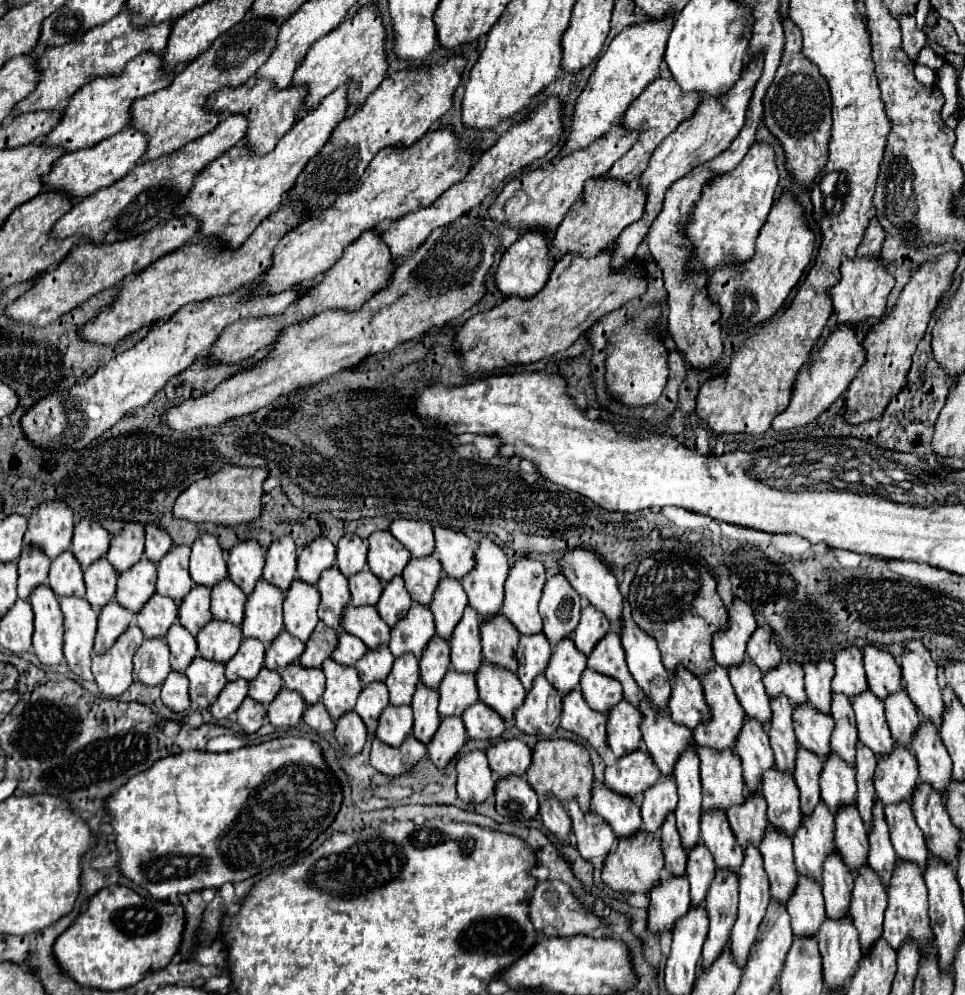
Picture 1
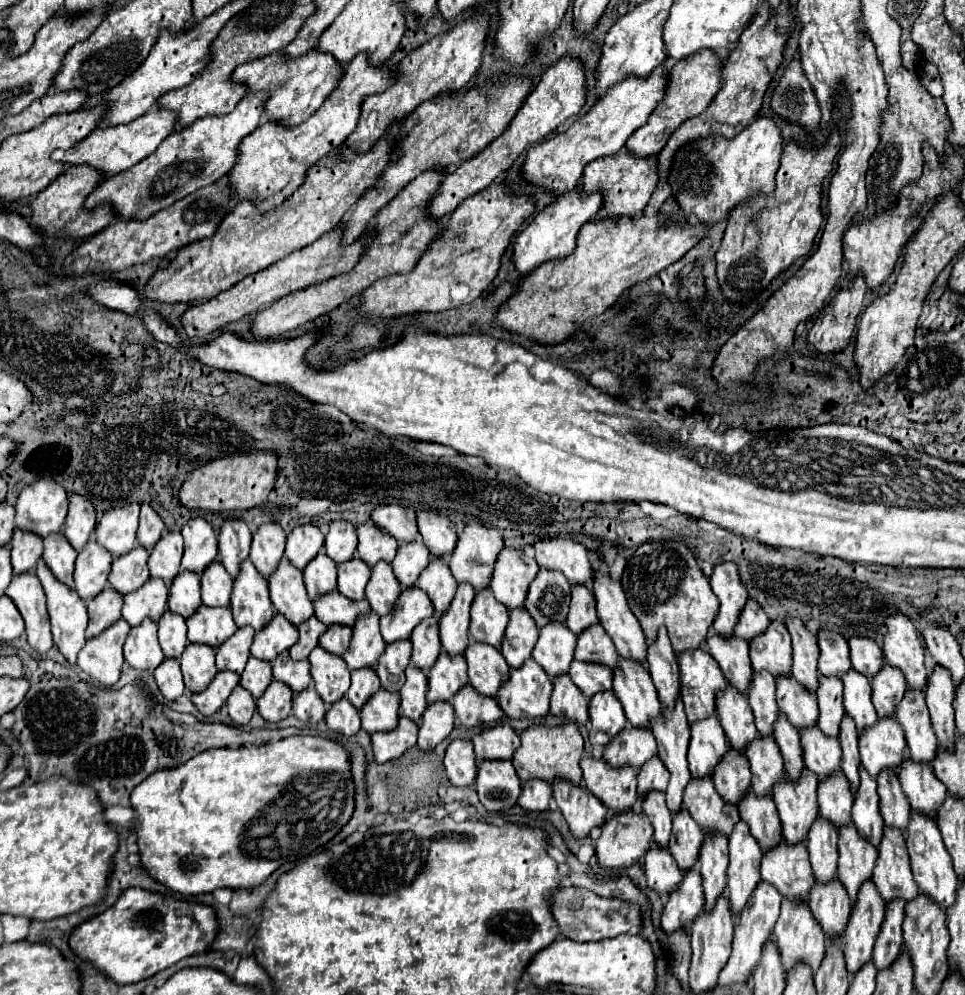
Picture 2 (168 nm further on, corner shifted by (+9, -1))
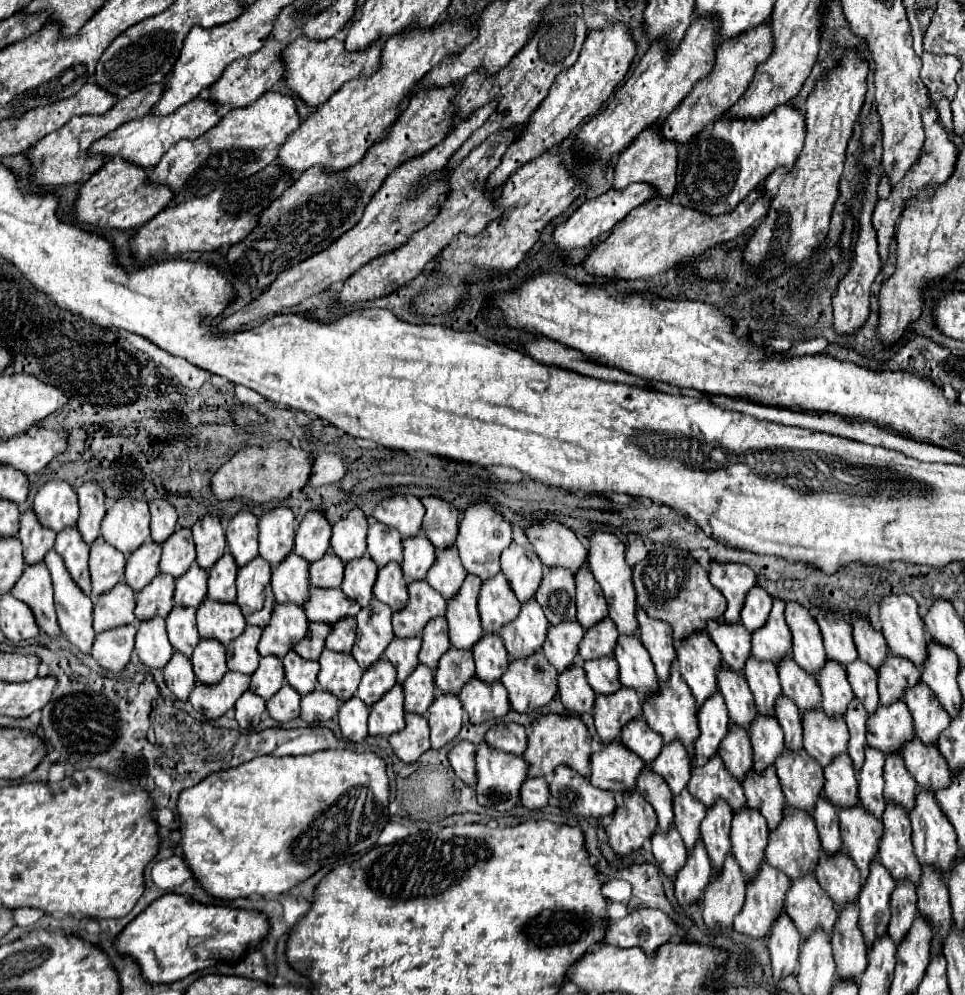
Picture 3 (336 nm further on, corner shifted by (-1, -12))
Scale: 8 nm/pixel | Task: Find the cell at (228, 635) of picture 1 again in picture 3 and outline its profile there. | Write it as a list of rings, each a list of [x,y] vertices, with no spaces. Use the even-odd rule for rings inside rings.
[[[206,597],[196,609],[196,625],[202,639],[216,639],[228,645],[234,637],[242,635],[246,621],[236,603],[222,603]]]

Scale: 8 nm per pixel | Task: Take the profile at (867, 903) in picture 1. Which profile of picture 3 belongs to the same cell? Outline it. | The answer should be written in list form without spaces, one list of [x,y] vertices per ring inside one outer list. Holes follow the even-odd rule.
[[[860,803],[852,807],[840,807],[838,817],[840,817],[840,833],[844,841],[844,851],[852,857],[864,881],[872,859],[878,855],[882,821],[874,817],[872,813],[868,813]]]

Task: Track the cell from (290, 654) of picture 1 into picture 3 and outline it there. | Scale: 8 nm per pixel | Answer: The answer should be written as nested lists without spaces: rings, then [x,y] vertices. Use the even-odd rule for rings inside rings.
[[[274,603],[272,617],[262,629],[262,637],[258,643],[258,653],[284,657],[294,645],[306,635],[308,619],[300,605],[294,603]]]

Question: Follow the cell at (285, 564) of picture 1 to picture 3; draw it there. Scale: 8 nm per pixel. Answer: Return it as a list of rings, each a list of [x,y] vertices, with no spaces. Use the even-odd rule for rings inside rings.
[[[286,505],[274,507],[260,517],[260,555],[270,563],[270,567],[278,565],[278,561],[282,561],[292,551],[294,533],[294,513]]]

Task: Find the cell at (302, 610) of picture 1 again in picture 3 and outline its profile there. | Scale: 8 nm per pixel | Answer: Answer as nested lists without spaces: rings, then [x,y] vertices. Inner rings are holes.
[[[294,551],[272,571],[272,591],[278,603],[294,601],[302,607],[308,597],[308,561]]]

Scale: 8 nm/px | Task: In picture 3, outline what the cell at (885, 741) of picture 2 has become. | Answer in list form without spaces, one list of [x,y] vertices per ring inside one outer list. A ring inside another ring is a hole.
[[[904,699],[892,705],[878,705],[874,715],[868,717],[866,729],[868,745],[882,753],[896,753],[902,749],[904,741],[914,737],[912,717]]]

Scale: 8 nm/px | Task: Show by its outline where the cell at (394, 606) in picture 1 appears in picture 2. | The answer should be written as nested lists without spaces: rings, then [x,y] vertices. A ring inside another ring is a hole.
[[[378,562],[372,568],[372,576],[366,586],[366,600],[370,602],[372,610],[378,616],[386,616],[396,604],[400,592],[402,588],[396,582],[396,576],[392,574],[392,566],[386,562]]]

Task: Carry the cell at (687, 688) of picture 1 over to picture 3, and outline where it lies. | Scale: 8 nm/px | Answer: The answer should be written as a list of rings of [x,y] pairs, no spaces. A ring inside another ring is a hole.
[[[642,607],[636,609],[636,619],[640,625],[640,641],[652,657],[658,679],[666,681],[666,677],[670,675],[670,665],[676,659],[672,627],[666,621],[656,621],[648,617]]]

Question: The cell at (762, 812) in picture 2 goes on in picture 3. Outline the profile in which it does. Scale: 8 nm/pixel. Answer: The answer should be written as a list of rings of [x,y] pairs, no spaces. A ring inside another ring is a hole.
[[[770,765],[762,773],[750,769],[750,773],[746,773],[746,779],[742,781],[742,785],[744,785],[744,795],[746,795],[748,807],[760,809],[760,813],[766,817],[770,829],[778,827],[786,801],[784,801],[784,793],[780,789],[780,781],[778,781],[774,765]]]

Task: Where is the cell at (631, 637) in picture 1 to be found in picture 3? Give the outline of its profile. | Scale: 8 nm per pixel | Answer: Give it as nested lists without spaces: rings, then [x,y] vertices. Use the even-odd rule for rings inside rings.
[[[596,531],[588,537],[590,549],[588,549],[588,565],[600,583],[604,597],[608,601],[608,611],[610,619],[616,623],[618,631],[622,635],[638,635],[638,621],[636,621],[636,593],[632,585],[632,567],[624,559],[624,543],[620,541],[618,535],[610,531]]]

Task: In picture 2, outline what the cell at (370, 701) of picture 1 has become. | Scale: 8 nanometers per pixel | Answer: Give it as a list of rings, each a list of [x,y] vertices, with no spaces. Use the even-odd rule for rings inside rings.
[[[356,670],[352,672],[352,686],[346,694],[346,700],[360,710],[378,690],[380,690],[380,680],[376,678],[374,670]]]

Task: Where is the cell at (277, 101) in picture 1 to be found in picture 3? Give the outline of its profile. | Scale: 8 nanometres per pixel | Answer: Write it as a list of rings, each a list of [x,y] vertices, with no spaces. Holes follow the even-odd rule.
[[[298,37],[294,45],[286,51],[286,85],[292,93],[300,95],[310,107],[318,107],[328,101],[346,81],[352,81],[358,75],[372,75],[380,65],[382,43],[376,41],[364,51],[346,51],[344,41],[340,39],[326,39],[326,41],[312,41],[308,37]]]

